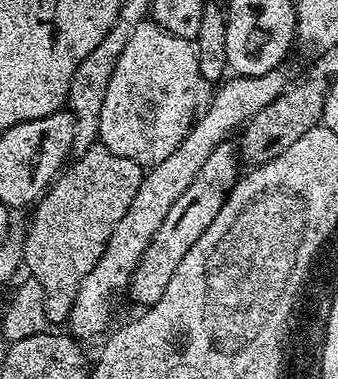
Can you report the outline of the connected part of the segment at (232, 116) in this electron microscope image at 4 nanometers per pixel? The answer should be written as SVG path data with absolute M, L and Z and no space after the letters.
M276 70L260 77L239 75L227 78L215 90L219 91L215 93L214 100L207 105L206 112L204 107L201 114L195 118L180 146L169 157L164 157L164 161L160 161L143 174L140 190L136 193L128 213L124 213L124 217L120 217L120 222L116 224L116 229L112 229L112 237L108 237L108 245L104 253L100 253L96 269L92 269L92 273L88 273L84 281L80 281L80 289L76 293L76 301L72 305L72 313L68 320L69 334L75 339L87 341L86 339L94 339L97 335L107 334L118 294L121 291L123 294L129 288L136 265L140 265L148 245L152 245L152 237L156 237L156 229L164 225L164 217L168 217L172 205L176 205L176 201L180 201L180 196L188 190L188 185L196 181L196 173L200 173L204 161L212 157L212 149L227 142L234 130L235 134L249 119L256 117L256 113L260 113L264 105L272 105L272 101L276 101L276 97L280 97L280 93L286 90L288 80L282 74L281 70Z

